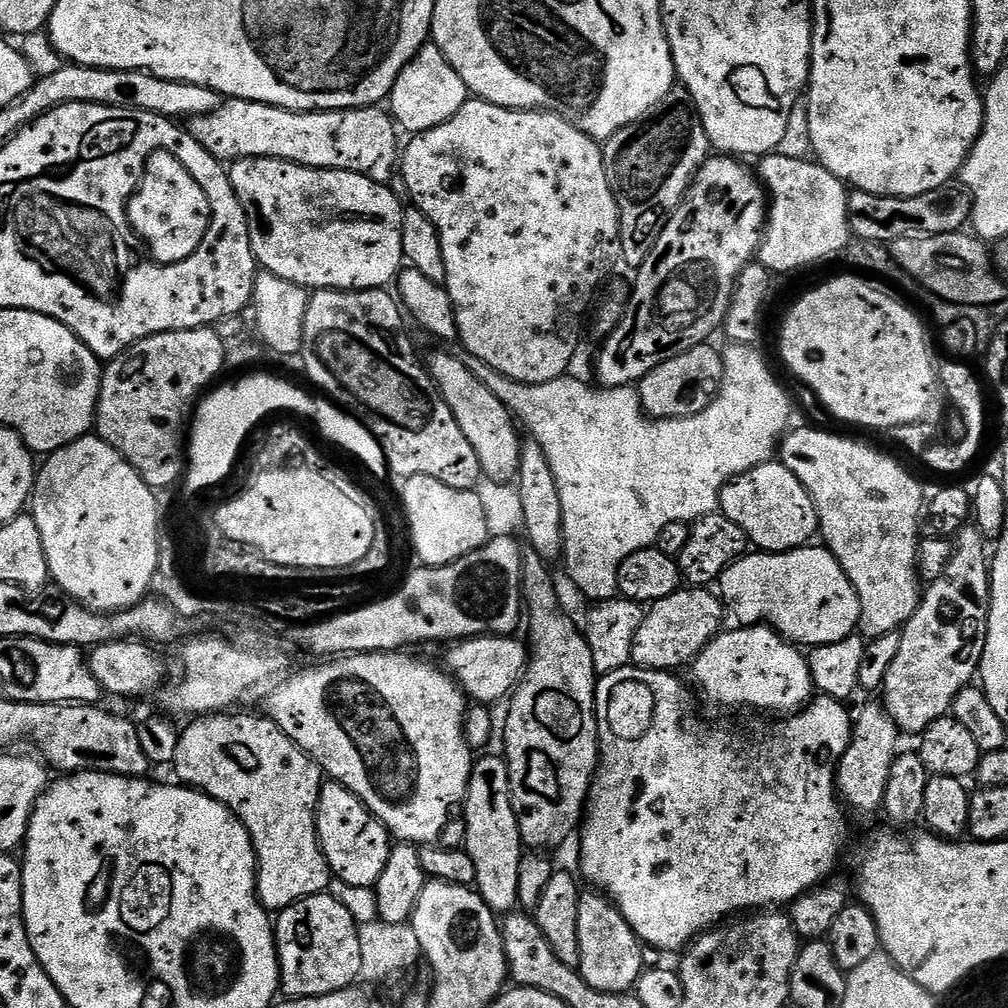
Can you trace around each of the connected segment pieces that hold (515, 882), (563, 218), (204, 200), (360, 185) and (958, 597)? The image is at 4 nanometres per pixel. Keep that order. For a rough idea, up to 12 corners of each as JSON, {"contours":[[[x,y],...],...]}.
{"contours":[[[507,761],[473,763],[464,850],[489,909],[519,903],[524,853]],[[469,98],[403,145],[465,353],[565,375],[620,260],[604,153]],[[166,154],[123,217],[142,234],[212,228],[210,196]],[[285,160],[228,177],[257,265],[370,292],[405,263],[388,184]],[[961,527],[899,629],[882,707],[923,733],[977,679],[990,560]]]}

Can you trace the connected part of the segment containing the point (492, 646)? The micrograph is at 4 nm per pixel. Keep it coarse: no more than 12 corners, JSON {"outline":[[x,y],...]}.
{"outline":[[517,638],[452,646],[447,671],[465,697],[495,706],[530,659]]}

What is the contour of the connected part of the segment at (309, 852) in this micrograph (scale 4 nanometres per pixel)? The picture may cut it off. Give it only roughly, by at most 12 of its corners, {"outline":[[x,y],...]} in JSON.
{"outline":[[267,715],[180,732],[175,779],[256,848],[269,913],[328,892],[322,769]]}

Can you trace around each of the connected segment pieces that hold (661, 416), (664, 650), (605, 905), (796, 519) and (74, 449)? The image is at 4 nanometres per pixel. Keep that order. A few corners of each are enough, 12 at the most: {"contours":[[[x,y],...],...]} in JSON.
{"contours":[[[711,343],[654,366],[638,381],[653,420],[710,406],[724,377]],[[685,587],[644,613],[631,663],[691,665],[722,631],[719,595]],[[607,896],[578,902],[580,977],[631,993],[642,941]],[[779,462],[720,492],[719,511],[761,553],[803,548],[820,526]],[[95,434],[41,463],[51,583],[91,612],[153,591],[153,488]]]}

